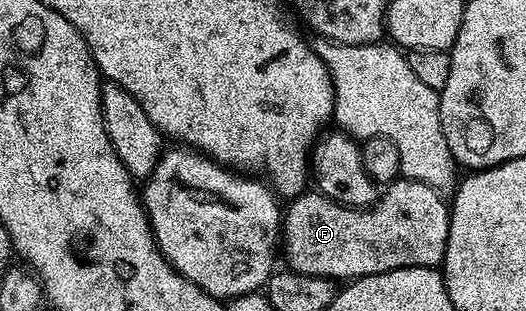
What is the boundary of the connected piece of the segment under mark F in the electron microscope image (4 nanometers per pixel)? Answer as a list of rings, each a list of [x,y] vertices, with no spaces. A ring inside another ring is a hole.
[[[397,178],[379,198],[370,207],[348,207],[340,202],[334,201],[332,198],[326,197],[317,190],[306,190],[298,197],[291,199],[284,210],[282,218],[282,252],[286,254],[285,262],[289,269],[295,271],[296,274],[318,276],[319,278],[331,278],[338,282],[349,282],[358,278],[365,278],[370,275],[378,275],[386,271],[394,271],[402,267],[439,267],[445,256],[446,244],[449,236],[449,216],[451,214],[449,205],[443,195],[437,193],[436,190],[430,188],[429,185],[422,184],[421,181],[412,179]]]

